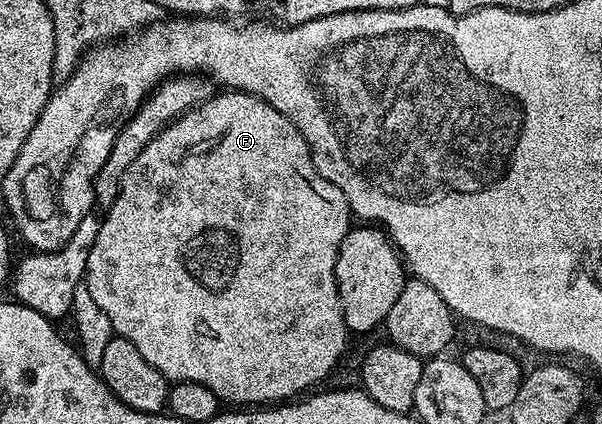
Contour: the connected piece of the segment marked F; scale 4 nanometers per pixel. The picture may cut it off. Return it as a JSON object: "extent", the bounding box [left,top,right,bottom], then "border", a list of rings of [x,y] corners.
{"extent":[86,91,353,407],"border":[[[220,91],[206,103],[170,122],[163,131],[154,135],[154,139],[150,139],[150,143],[146,143],[146,147],[142,147],[142,155],[130,163],[126,175],[122,175],[114,203],[103,214],[98,239],[94,239],[94,247],[90,247],[86,283],[94,303],[98,303],[106,319],[110,319],[113,334],[130,339],[130,343],[138,347],[142,359],[146,359],[146,363],[167,377],[169,382],[202,383],[202,387],[210,387],[221,402],[233,401],[236,407],[284,403],[316,387],[311,385],[318,384],[323,377],[325,380],[345,356],[344,344],[350,340],[350,334],[344,326],[336,286],[336,260],[342,239],[350,228],[348,220],[353,220],[353,217],[346,195],[342,195],[334,183],[322,179],[314,167],[306,139],[302,139],[298,127],[294,127],[286,115],[274,111],[270,103],[249,93]]]}

